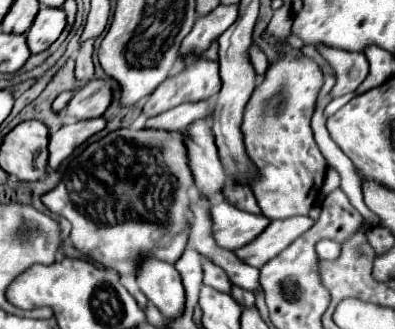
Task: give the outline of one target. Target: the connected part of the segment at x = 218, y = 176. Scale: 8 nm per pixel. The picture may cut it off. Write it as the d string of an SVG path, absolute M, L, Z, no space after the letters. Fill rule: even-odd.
M209 117L197 119L187 127L183 145L197 189L205 191L205 195L209 197L217 195L227 183L227 175L223 173L223 167L219 163Z

